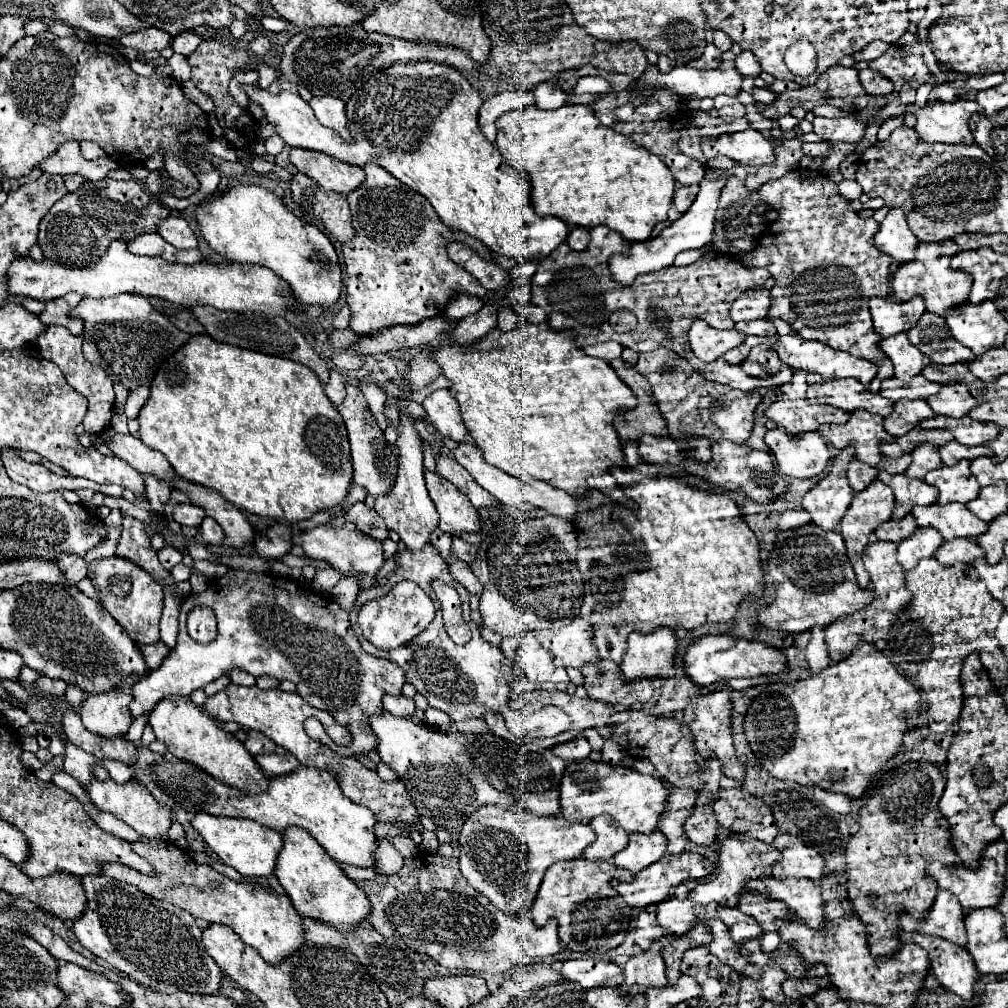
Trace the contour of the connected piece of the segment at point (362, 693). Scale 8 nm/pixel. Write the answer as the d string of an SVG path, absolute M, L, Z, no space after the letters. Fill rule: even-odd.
M229 568L229 572L213 580L203 594L191 594L185 598L179 612L177 648L163 660L159 668L149 670L145 678L133 684L131 714L133 718L141 716L143 712L149 712L151 708L155 708L155 704L167 696L191 696L193 690L217 680L231 668L245 670L255 678L271 676L277 680L291 680L297 686L297 694L305 702L309 702L309 706L327 710L341 726L345 726L351 732L349 746L339 746L335 742L329 742L329 748L341 756L355 756L357 752L367 754L377 748L377 736L373 734L367 718L373 714L381 714L383 712L381 698L385 694L399 696L405 684L405 672L397 664L369 656L361 648L355 632L349 626L349 614L341 610L331 596L321 596L319 592L303 590L293 580L285 580L281 576L255 574L255 572ZM193 606L209 606L217 616L217 638L211 644L197 644L187 634L187 614Z

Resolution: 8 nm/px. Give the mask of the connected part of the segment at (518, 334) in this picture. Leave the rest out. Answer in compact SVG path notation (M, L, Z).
M523 322L513 332L495 330L495 336L491 336L493 334L489 334L489 358L475 348L439 348L435 354L435 360L443 366L443 376L453 382L451 394L459 402L463 424L481 448L485 462L515 478L531 476L553 482L555 488L579 498L597 490L595 476L609 474L611 468L627 466L615 430L615 416L635 408L637 398L609 364L587 356L573 342L573 334L555 334L545 322Z

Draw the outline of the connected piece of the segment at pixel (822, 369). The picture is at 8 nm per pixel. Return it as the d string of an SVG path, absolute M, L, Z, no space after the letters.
M789 334L789 336L781 336L777 344L773 344L773 348L777 350L779 358L789 364L795 370L805 370L805 372L815 372L821 374L823 380L831 380L831 378L857 378L861 384L869 386L871 380L877 376L877 366L871 360L853 356L849 352L841 352L841 350L833 350L823 342L803 342L799 334Z

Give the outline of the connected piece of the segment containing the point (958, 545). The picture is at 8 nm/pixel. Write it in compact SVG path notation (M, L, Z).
M957 538L957 542L945 542L941 546L941 550L937 550L935 558L943 564L943 566L953 566L957 562L965 562L965 564L973 564L975 558L985 556L985 550L973 542L973 540L965 540L965 538Z

